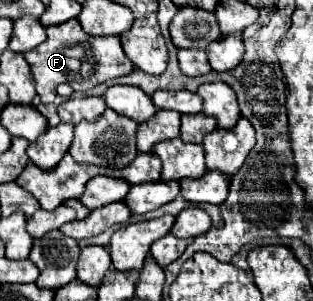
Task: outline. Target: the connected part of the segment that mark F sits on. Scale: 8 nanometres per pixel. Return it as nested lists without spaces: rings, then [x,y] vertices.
[[[71,19],[69,23],[61,23],[57,27],[47,27],[47,39],[33,51],[25,53],[25,59],[31,65],[41,103],[51,103],[55,99],[55,89],[59,83],[69,83],[75,91],[89,91],[99,83],[129,75],[133,71],[133,63],[125,55],[117,37],[97,39],[85,35],[77,19]]]

